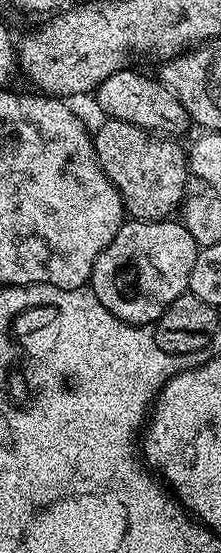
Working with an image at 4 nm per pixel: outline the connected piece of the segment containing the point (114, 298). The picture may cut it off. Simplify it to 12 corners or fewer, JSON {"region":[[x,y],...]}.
{"region":[[178,220],[123,221],[90,273],[96,300],[149,327],[190,288]]}

